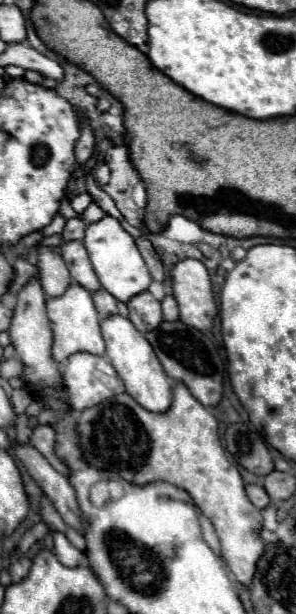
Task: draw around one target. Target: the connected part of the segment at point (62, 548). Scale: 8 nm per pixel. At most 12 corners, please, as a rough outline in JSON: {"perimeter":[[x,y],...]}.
{"perimeter":[[55,531],[55,555],[67,565],[87,565],[87,559],[67,537]]}

